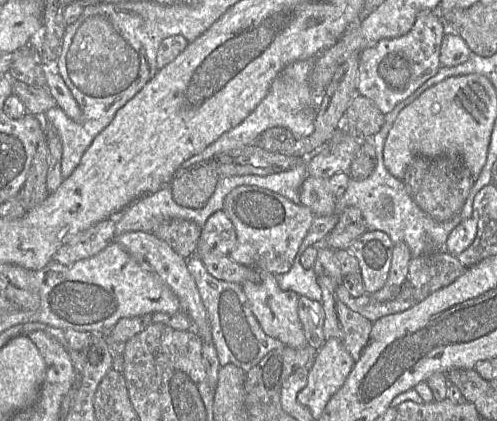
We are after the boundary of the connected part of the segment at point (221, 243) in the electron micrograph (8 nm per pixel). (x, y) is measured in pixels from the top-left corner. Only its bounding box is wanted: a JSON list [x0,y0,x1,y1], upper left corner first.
[195,210,236,255]

